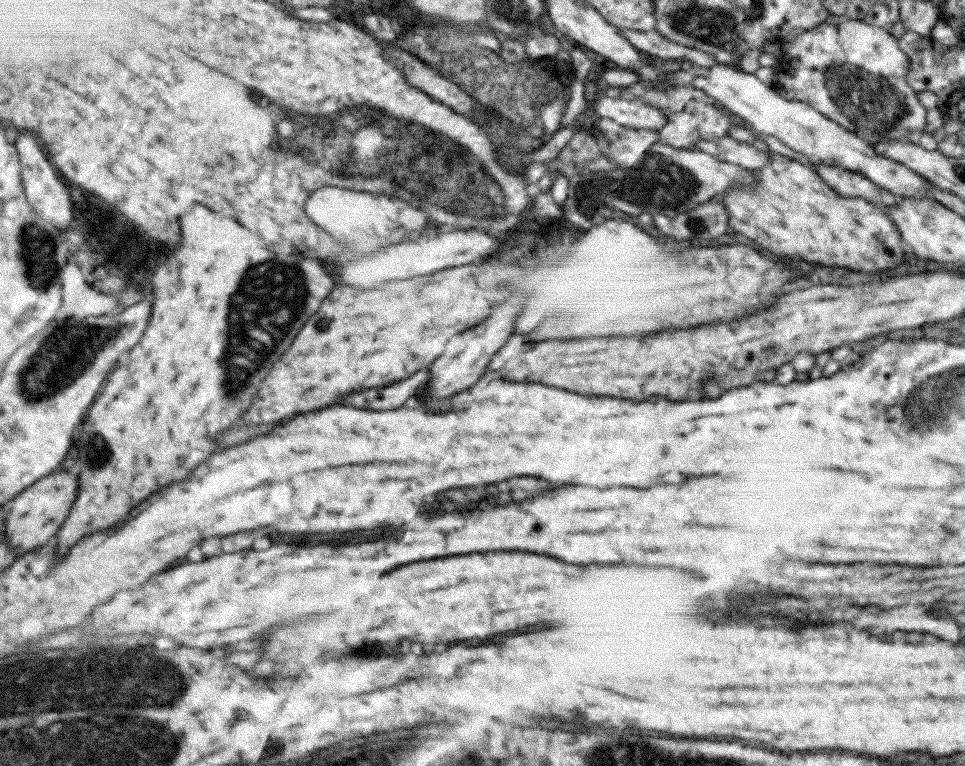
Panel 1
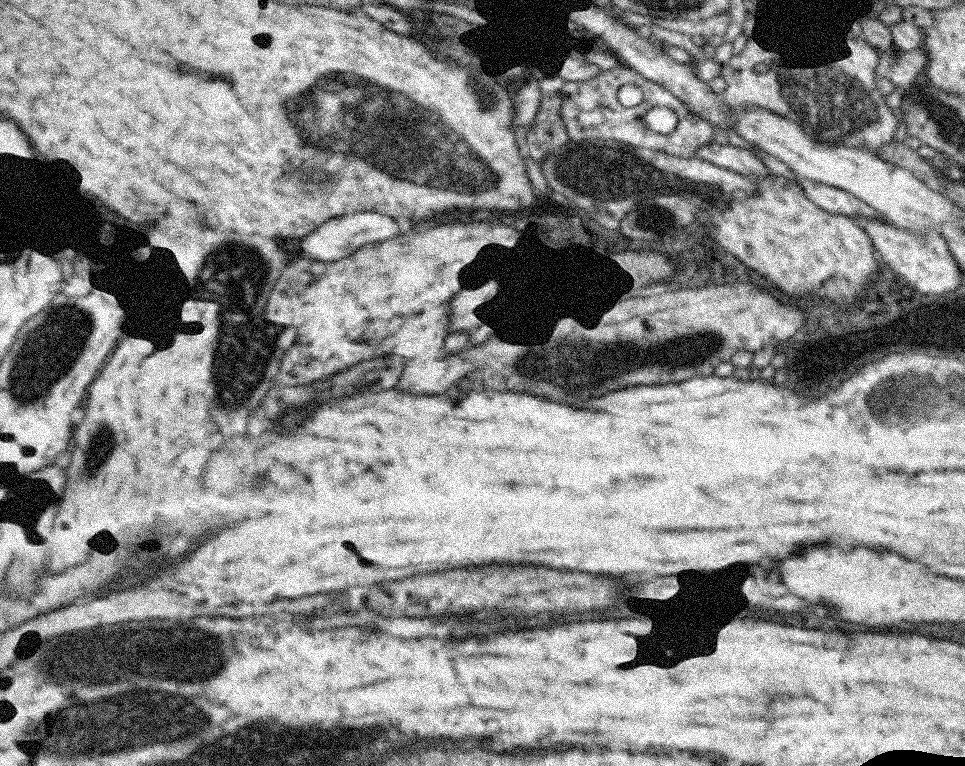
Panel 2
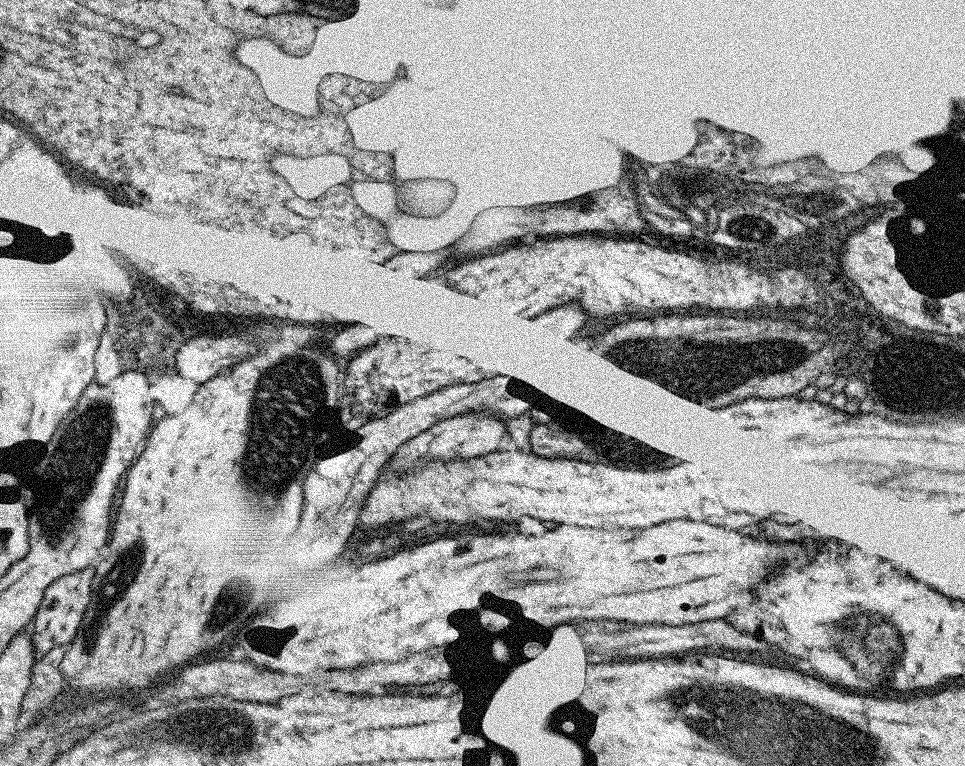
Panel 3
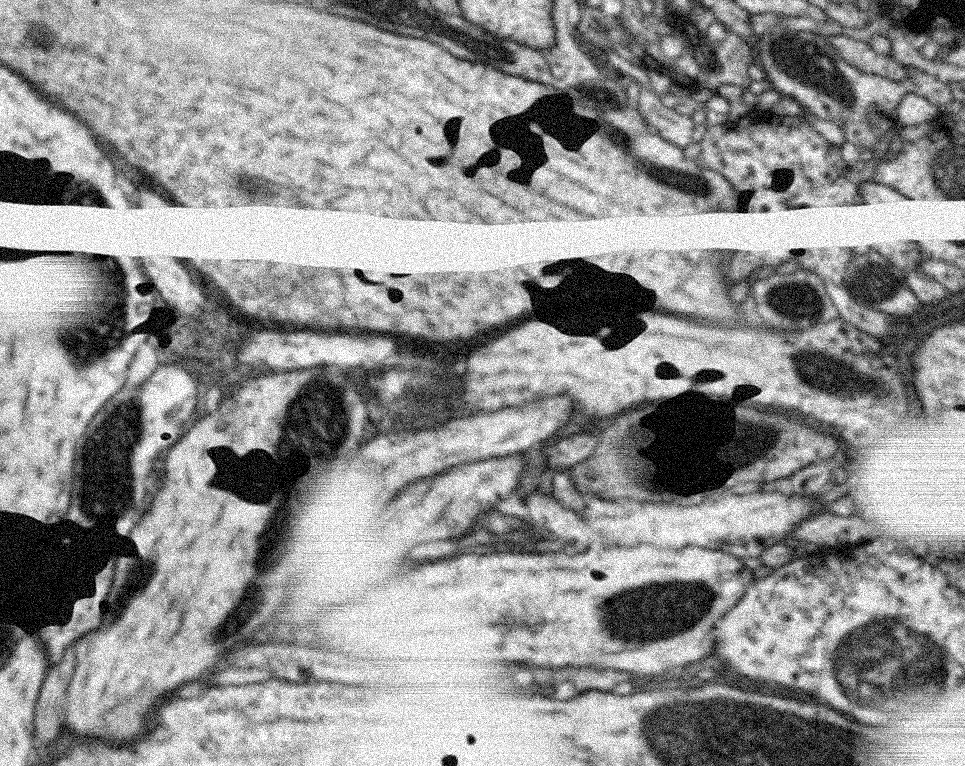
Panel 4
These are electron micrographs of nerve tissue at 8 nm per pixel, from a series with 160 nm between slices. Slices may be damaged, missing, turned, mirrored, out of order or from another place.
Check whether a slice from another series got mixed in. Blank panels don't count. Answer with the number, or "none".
none

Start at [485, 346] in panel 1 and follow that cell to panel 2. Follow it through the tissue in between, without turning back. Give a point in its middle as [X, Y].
[434, 368]

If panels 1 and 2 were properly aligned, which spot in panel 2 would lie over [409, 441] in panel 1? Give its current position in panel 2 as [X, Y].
[412, 416]

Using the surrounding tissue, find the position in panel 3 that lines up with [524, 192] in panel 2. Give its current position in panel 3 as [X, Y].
[609, 209]

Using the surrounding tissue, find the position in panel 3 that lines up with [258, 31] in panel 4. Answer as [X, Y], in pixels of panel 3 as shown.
[208, 36]

